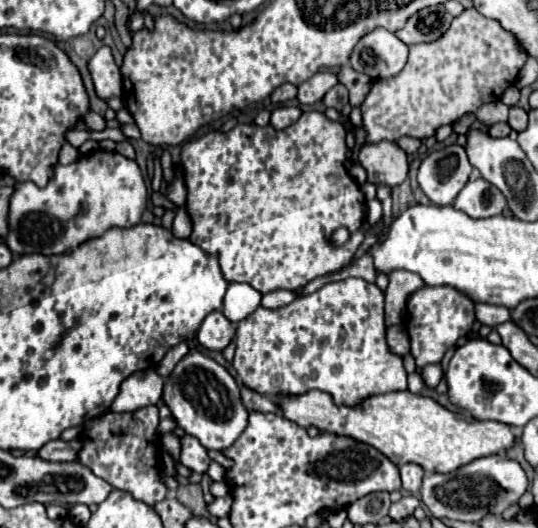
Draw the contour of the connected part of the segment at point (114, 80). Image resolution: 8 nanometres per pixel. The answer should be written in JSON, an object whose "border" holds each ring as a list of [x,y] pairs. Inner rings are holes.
{"border":[[[103,45],[89,61],[89,73],[93,77],[93,85],[95,85],[95,93],[109,101],[113,97],[121,97],[123,95],[123,77],[119,67],[113,61],[111,49],[107,45]]]}

